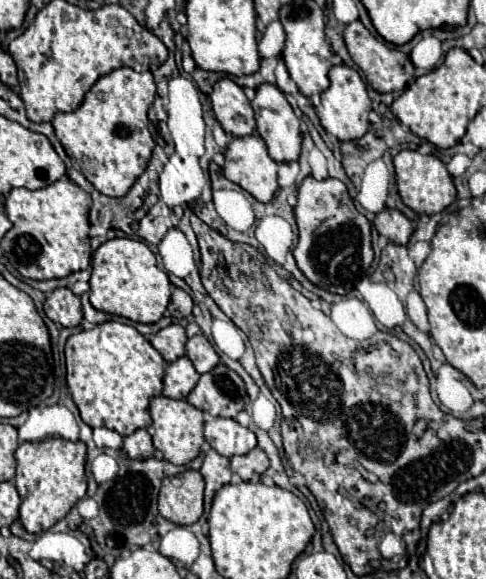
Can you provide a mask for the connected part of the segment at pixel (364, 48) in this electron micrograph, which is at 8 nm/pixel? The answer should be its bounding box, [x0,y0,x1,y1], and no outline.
[344,20,414,94]

